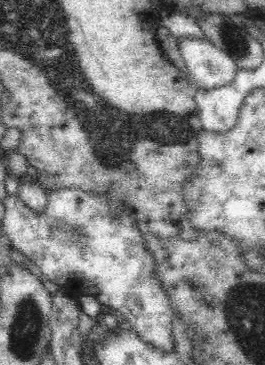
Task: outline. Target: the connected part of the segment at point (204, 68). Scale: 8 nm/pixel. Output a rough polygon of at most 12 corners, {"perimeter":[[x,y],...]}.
{"perimeter":[[196,37],[177,47],[197,87],[232,82],[238,67],[228,52]]}

